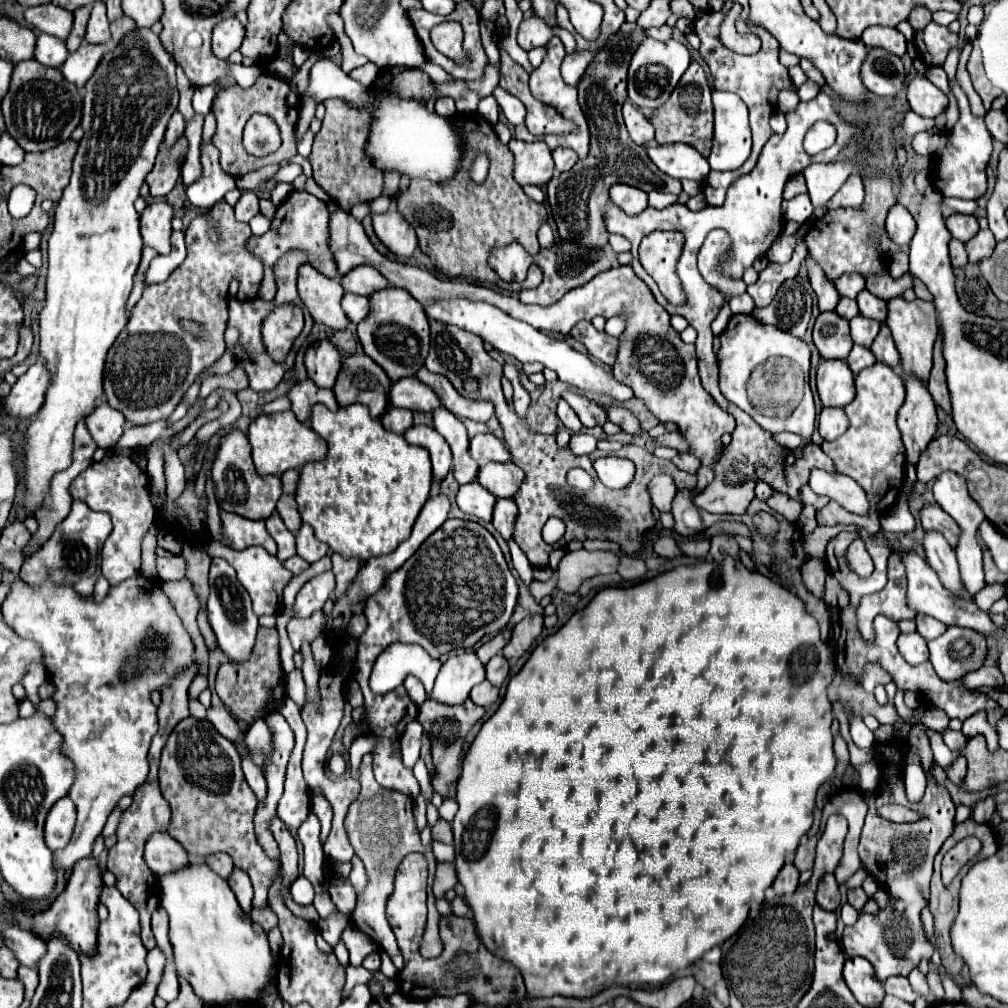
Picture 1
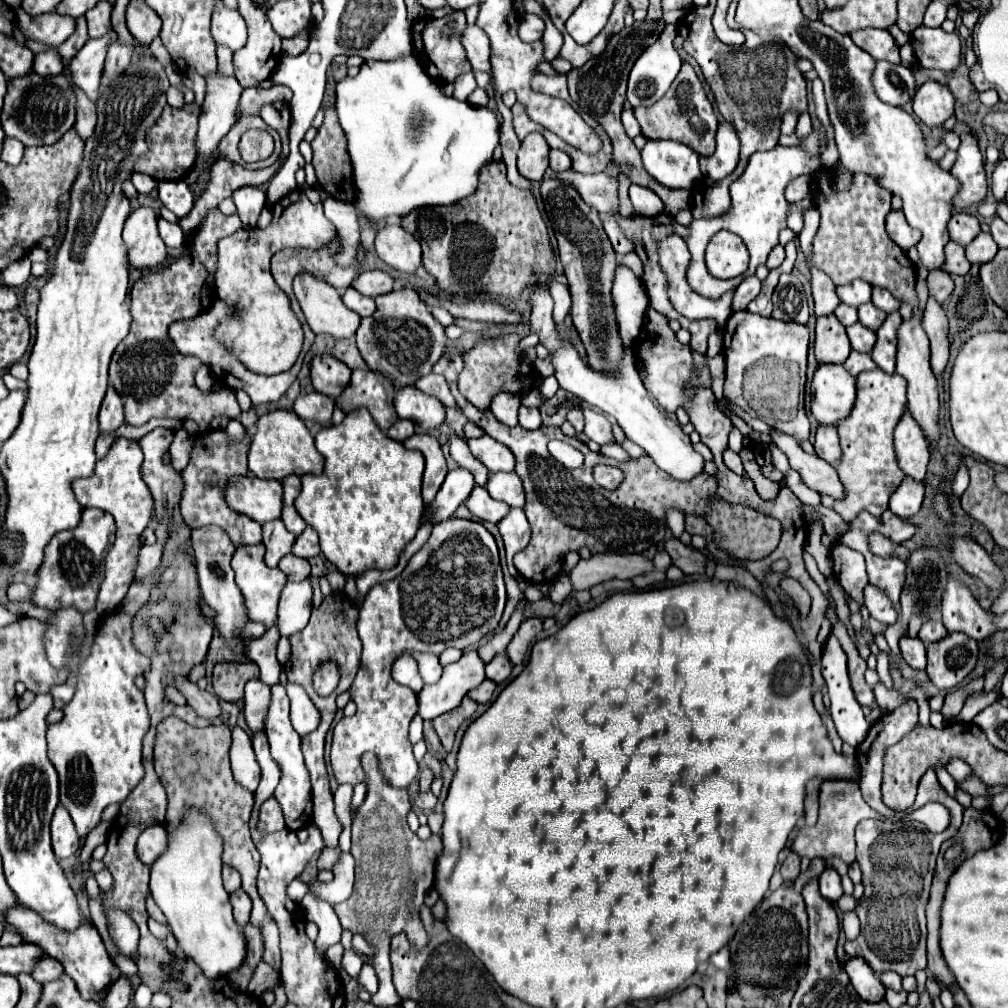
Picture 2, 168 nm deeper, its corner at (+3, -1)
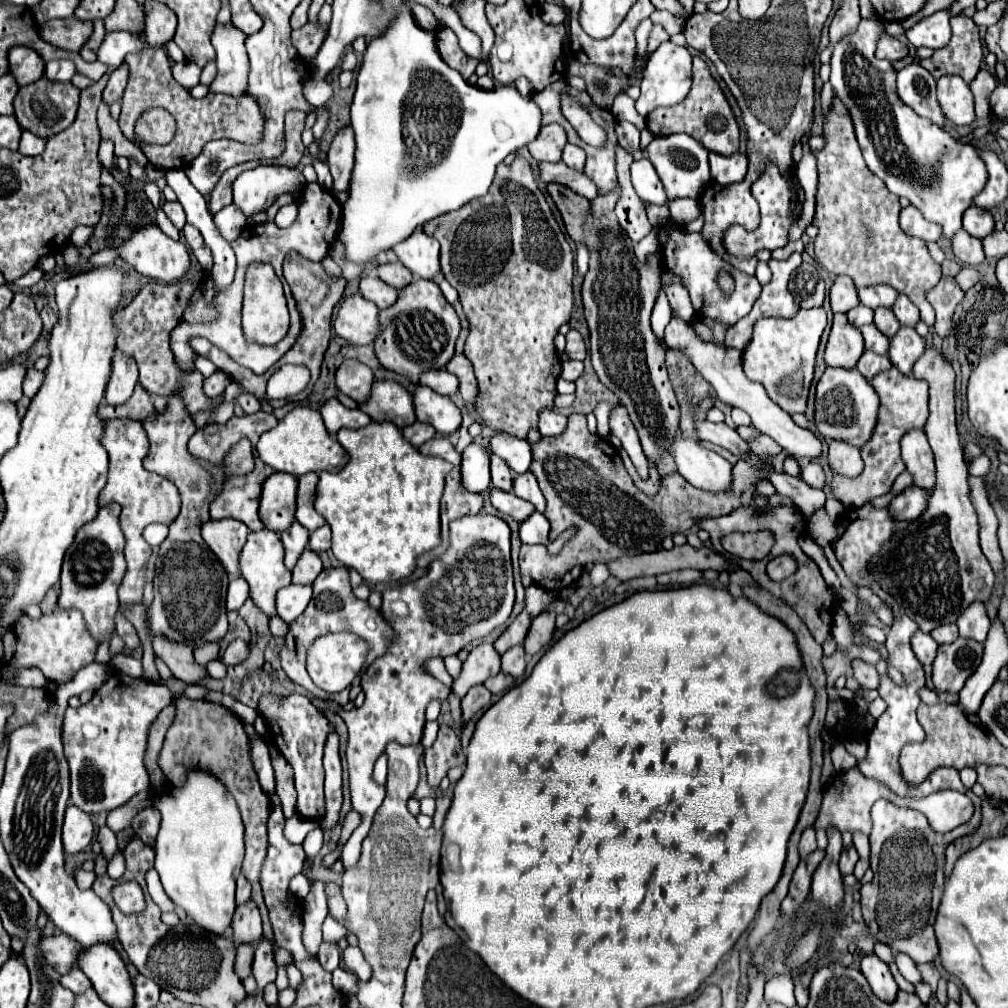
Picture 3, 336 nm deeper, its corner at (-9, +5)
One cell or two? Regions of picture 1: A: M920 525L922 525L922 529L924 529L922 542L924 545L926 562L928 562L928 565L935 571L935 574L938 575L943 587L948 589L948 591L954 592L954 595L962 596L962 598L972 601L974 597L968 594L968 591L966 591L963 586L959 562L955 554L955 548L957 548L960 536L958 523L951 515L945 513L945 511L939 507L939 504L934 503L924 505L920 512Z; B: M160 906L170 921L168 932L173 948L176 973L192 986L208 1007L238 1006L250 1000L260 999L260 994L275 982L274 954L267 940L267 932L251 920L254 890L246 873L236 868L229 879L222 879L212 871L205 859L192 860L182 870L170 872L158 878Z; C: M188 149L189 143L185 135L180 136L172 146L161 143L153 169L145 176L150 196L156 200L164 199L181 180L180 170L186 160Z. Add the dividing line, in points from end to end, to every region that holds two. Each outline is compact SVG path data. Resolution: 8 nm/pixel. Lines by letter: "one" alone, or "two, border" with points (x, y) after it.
A: two, border (924, 532), (936, 530), (954, 550)
B: two, border (226, 879), (228, 887), (240, 908), (249, 914)
C: one

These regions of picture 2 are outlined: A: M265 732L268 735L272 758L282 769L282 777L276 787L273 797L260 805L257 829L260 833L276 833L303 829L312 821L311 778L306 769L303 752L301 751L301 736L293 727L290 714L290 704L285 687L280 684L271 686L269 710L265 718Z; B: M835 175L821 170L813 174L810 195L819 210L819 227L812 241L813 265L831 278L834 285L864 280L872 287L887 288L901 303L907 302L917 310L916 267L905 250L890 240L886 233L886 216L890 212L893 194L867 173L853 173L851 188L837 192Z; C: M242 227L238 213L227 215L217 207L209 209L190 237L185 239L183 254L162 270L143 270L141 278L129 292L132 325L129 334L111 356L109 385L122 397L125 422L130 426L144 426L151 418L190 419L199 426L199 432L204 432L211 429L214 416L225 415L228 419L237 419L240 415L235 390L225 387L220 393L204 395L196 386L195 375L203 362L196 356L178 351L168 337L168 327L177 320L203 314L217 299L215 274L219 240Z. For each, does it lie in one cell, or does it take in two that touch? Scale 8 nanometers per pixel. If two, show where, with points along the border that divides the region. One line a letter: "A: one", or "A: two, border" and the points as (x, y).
A: two, border (274, 797), (279, 805), (286, 829)
B: one
C: one

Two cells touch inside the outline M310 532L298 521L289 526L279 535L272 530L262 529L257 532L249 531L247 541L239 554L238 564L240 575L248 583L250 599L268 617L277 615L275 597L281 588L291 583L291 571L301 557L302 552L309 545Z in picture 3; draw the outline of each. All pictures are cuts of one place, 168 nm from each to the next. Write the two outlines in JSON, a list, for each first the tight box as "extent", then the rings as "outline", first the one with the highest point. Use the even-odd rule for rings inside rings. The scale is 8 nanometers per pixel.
[{"extent":[279,521,310,571],"outline":[[[294,521],[293,526],[289,526],[283,534],[279,535],[285,550],[284,565],[287,570],[292,571],[301,557],[302,552],[309,545],[310,532],[298,521]]]},{"extent":[238,529,291,617],"outline":[[[262,529],[257,532],[249,531],[247,541],[239,554],[238,564],[240,575],[248,583],[250,599],[268,617],[277,615],[275,597],[281,588],[291,583],[291,571],[284,565],[285,550],[279,534],[272,530]]]}]

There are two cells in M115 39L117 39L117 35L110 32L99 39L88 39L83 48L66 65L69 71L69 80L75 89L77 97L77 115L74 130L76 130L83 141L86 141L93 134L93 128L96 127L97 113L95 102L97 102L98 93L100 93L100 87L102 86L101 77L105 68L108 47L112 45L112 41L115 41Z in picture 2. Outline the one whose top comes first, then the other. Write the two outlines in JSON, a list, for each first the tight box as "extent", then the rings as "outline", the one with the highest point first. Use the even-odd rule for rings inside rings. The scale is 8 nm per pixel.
[{"extent":[66,32,117,103],"outline":[[[110,32],[99,39],[88,39],[83,48],[66,65],[72,85],[84,91],[93,103],[97,102],[102,86],[101,77],[105,68],[108,47],[115,39],[117,35]]]},{"extent":[73,86,97,141],"outline":[[[73,86],[77,97],[77,115],[76,122],[74,123],[74,130],[78,133],[78,136],[86,141],[91,134],[93,134],[93,128],[96,127],[97,113],[96,106],[84,91],[80,88]]]}]

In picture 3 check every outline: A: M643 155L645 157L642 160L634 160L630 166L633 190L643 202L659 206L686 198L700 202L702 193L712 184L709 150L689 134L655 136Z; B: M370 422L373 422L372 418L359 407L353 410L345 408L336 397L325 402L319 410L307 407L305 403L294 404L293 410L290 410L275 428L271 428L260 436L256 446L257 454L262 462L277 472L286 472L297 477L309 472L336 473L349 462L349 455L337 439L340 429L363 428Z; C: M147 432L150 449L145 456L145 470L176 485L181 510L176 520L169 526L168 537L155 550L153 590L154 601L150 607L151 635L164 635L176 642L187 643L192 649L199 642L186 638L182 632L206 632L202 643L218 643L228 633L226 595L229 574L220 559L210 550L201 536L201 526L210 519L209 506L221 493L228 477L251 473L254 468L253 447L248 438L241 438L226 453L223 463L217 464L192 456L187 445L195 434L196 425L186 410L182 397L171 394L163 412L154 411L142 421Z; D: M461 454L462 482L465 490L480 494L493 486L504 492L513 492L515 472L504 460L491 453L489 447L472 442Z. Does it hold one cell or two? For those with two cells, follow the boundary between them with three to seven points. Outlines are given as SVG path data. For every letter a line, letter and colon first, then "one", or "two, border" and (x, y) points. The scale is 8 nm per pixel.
A: two, border (644, 157), (651, 163), (657, 173), (663, 186), (664, 197), (668, 203)
B: two, border (319, 410), (326, 430), (336, 439)
C: one
D: two, border (491, 453), (490, 483), (492, 485)

